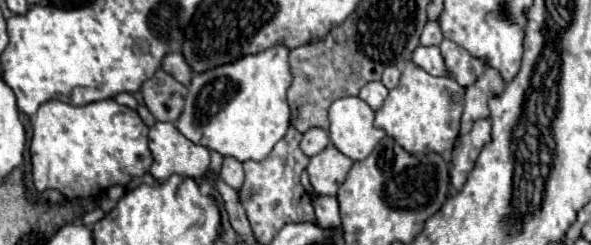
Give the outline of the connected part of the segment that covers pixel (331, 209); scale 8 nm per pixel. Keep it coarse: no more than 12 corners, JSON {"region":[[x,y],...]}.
{"region":[[312,196],[320,228],[338,228],[338,200]]}

